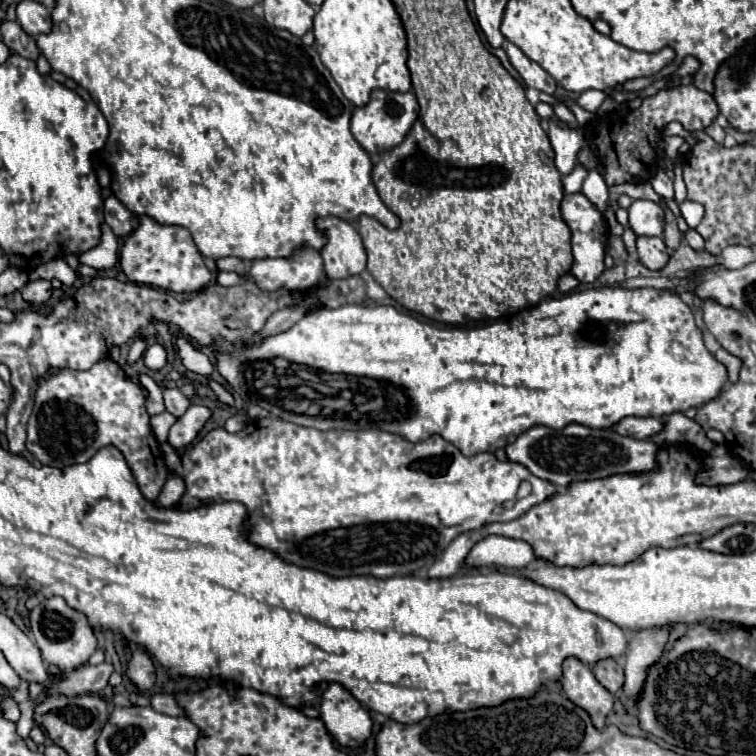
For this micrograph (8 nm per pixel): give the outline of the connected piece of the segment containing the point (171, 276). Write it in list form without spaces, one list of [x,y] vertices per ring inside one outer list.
[[[139,217],[139,227],[123,241],[121,267],[129,281],[167,289],[173,293],[191,293],[211,281],[203,255],[195,247],[191,233],[177,225],[159,225],[149,217]]]

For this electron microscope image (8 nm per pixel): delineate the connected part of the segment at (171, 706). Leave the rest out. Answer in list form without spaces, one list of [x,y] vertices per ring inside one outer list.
[[[157,693],[151,697],[151,707],[159,713],[165,713],[165,715],[171,715],[171,717],[181,717],[185,715],[183,707],[177,705],[177,701],[171,697],[171,695],[163,695],[163,693]]]

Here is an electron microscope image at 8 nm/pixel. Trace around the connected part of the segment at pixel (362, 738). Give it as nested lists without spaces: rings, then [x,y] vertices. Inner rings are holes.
[[[329,685],[321,697],[319,711],[327,731],[341,747],[359,749],[373,733],[367,709],[343,685]]]

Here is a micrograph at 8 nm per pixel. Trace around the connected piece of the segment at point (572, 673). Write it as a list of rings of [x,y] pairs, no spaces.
[[[569,657],[563,663],[563,679],[561,679],[565,697],[577,707],[585,709],[591,717],[595,729],[605,727],[607,713],[613,707],[613,695],[593,677],[593,671],[581,661]]]

